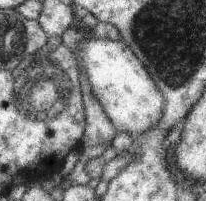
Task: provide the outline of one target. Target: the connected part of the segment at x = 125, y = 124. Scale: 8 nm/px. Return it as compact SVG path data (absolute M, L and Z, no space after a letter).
M92 34L83 40L79 48L78 63L83 64L80 70L87 72L95 96L115 124L118 133L124 132L135 137L157 125L163 109L163 95L151 80L150 74L147 74L138 55L122 39L107 40Z

